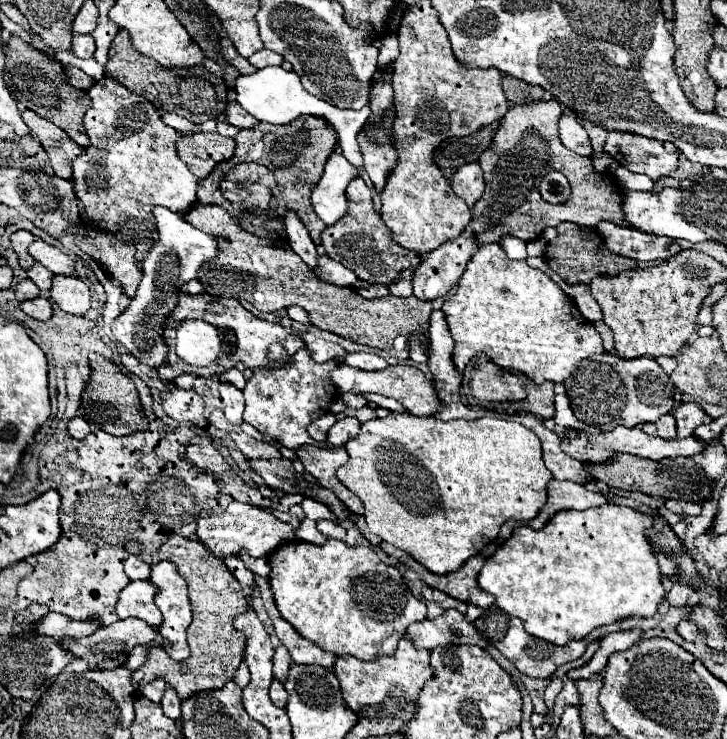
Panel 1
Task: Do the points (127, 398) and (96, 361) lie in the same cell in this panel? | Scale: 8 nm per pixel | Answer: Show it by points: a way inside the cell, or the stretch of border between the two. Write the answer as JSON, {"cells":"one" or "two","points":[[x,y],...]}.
{"cells":"one","points":[[126,398]]}

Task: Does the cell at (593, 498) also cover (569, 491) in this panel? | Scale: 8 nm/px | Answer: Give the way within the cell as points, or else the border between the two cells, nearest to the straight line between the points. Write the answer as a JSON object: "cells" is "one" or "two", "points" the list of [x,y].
{"cells":"one","points":[[581,499]]}

